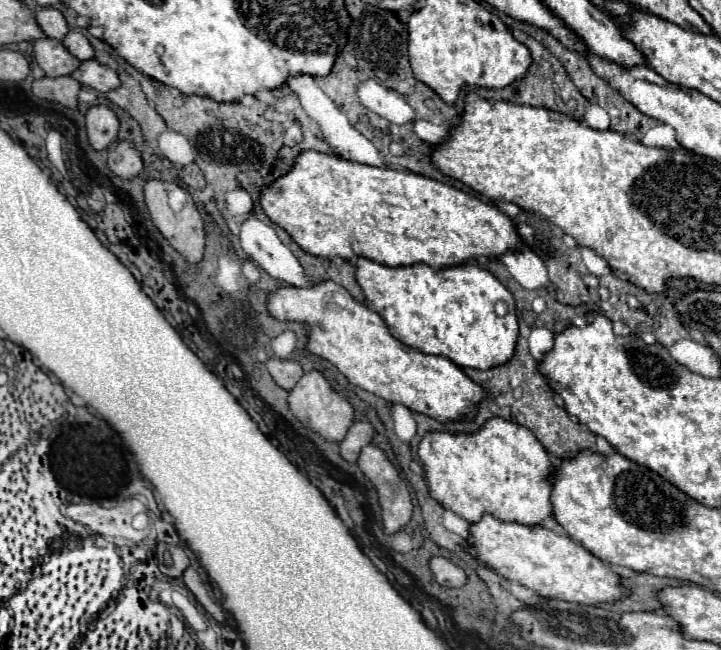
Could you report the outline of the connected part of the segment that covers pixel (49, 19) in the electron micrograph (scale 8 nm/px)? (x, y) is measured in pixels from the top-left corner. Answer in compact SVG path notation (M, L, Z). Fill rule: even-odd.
M42 7L40 11L36 11L36 21L50 39L62 41L70 31L64 15L56 7Z

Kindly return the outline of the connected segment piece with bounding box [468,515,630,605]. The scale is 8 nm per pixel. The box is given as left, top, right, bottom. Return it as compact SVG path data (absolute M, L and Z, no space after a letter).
M484 515L480 523L474 523L470 533L474 545L470 545L468 551L474 557L486 567L494 567L502 577L538 591L542 597L578 605L614 603L620 597L630 597L630 589L622 583L622 577L568 535L560 537L546 527L506 523L492 515Z

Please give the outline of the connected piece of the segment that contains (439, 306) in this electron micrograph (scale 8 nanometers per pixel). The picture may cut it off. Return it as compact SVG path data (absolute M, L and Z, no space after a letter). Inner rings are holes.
M358 259L356 261L356 279L360 283L360 287L364 289L364 295L366 295L366 303L370 309L374 309L386 323L388 323L388 329L390 333L402 341L404 345L416 349L416 351L422 351L426 355L442 355L442 357L448 357L450 361L454 361L458 367L470 367L470 369L488 369L488 367L498 367L498 365L504 365L508 363L508 359L512 359L514 351L516 351L516 339L518 339L518 317L516 317L516 303L514 303L514 297L512 293L484 267L480 267L478 263L466 263L464 267L448 267L444 271L434 271L432 267L428 267L426 263L416 263L412 267L386 267L386 265L380 265L380 263L374 263L370 259ZM502 301L506 305L506 315L504 317L498 317L496 315L496 303Z

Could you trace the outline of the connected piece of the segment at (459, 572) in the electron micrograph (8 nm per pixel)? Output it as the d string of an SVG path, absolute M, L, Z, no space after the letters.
M446 557L430 559L430 569L434 573L434 579L444 587L462 587L468 583L466 571Z

